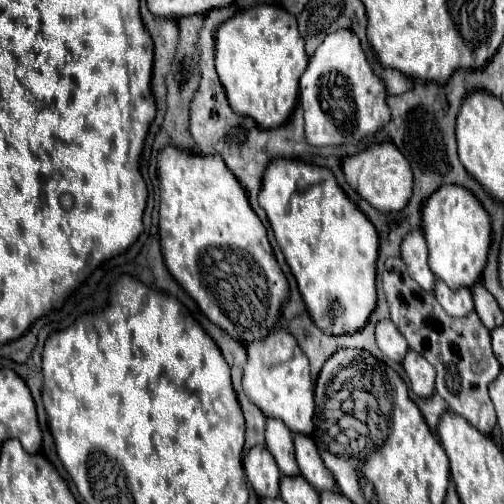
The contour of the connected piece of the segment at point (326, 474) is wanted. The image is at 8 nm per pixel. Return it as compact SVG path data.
M295 435L295 459L299 465L301 475L317 489L317 491L335 491L335 479L331 477L331 471L323 465L315 443L307 435Z

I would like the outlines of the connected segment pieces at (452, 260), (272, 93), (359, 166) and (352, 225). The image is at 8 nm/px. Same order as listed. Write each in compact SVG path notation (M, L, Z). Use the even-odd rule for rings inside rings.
M443 185L423 205L423 235L429 247L429 267L437 279L445 281L451 289L461 289L481 281L481 273L487 265L487 253L491 245L491 219L479 201L461 185Z
M255 5L235 13L217 31L215 67L235 113L257 121L263 129L283 125L299 97L299 77L307 67L305 43L299 37L297 21L283 7Z
M381 143L381 145L371 145L359 155L347 157L343 161L343 171L347 177L347 183L377 211L401 211L413 189L413 173L407 163L407 159L399 153L399 149L393 143Z
M275 159L263 175L259 205L269 217L275 239L297 279L301 297L315 325L319 325L319 329L327 335L345 335L363 329L369 315L377 307L375 269L379 235L367 217L363 217L363 213L347 199L335 181L335 175L327 167L317 167L295 159Z

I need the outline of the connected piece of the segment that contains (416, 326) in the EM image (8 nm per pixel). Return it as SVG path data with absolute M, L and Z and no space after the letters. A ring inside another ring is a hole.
M399 257L385 261L383 289L391 307L391 321L409 341L409 347L423 355L437 369L435 391L445 399L449 409L467 419L475 429L489 435L497 423L487 387L501 373L501 365L491 349L491 335L479 321L477 313L467 317L451 317L435 301L431 291L421 289L407 273L407 265Z

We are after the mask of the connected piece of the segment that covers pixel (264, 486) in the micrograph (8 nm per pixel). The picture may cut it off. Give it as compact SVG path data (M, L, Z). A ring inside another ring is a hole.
M255 445L243 457L243 469L259 497L277 497L279 495L279 467L271 457L265 445Z

